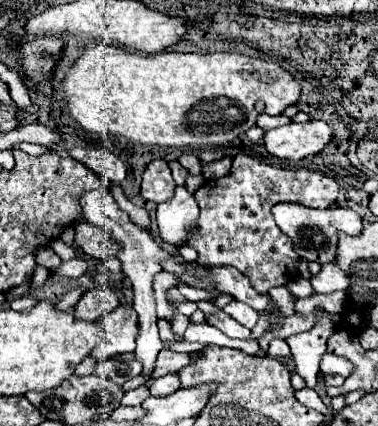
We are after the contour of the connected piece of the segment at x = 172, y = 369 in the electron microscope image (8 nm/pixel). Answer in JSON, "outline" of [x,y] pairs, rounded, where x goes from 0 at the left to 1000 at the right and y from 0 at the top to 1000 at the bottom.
{"outline":[[[426,819],[421,838],[415,838],[415,857],[405,871],[405,885],[431,885],[447,876],[468,876],[468,866],[489,862],[500,852],[500,833],[495,829],[458,829],[442,819]]]}

